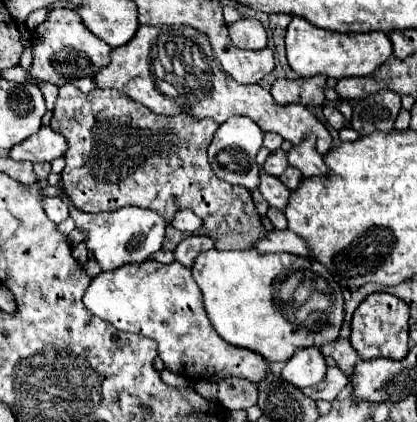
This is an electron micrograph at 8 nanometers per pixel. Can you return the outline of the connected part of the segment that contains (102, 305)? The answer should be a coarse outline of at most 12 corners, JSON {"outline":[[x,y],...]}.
{"outline":[[141,262],[91,280],[87,310],[153,338],[165,368],[259,382],[261,356],[207,320],[191,270]]}

